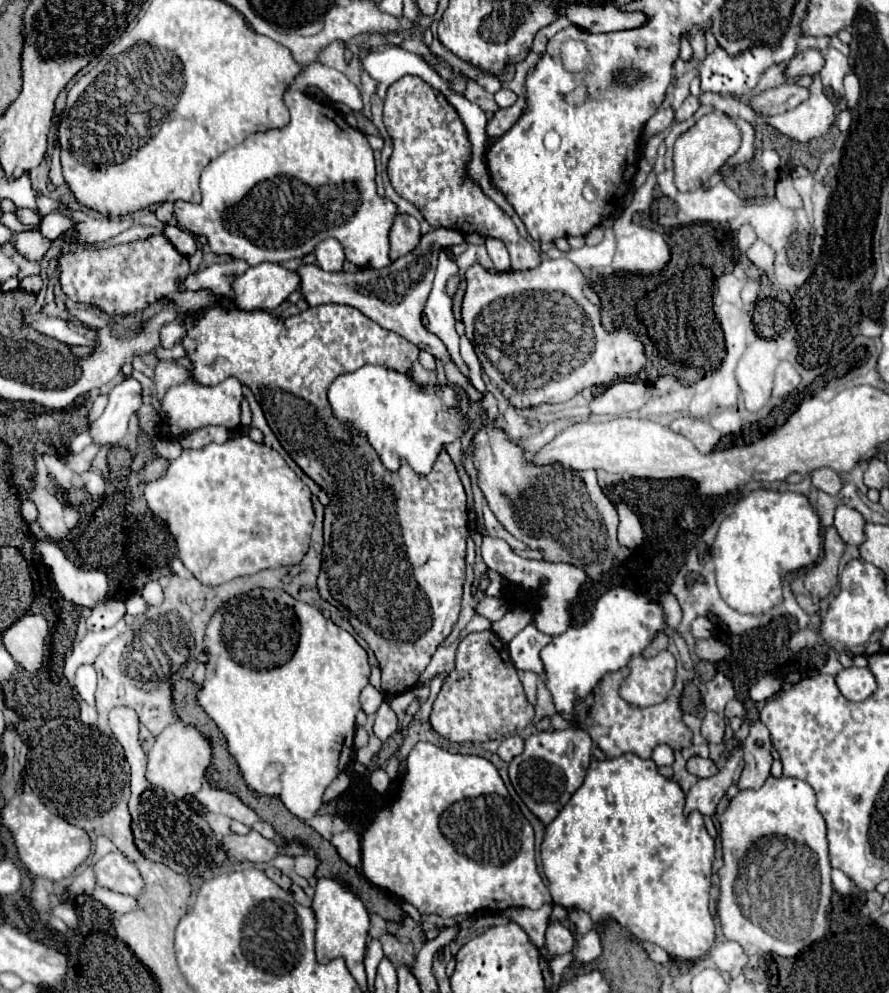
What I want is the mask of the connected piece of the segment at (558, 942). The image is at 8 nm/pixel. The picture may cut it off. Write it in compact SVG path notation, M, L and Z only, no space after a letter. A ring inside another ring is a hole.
M551 924L547 928L547 948L555 954L567 954L571 950L571 944L575 944L575 936L571 930L567 930L561 924Z

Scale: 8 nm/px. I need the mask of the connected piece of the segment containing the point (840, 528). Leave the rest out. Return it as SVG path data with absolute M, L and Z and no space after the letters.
M837 506L837 510L835 510L835 528L847 544L853 544L853 546L863 544L863 540L865 540L863 524L867 524L863 514L859 514L857 510L853 510L849 506Z

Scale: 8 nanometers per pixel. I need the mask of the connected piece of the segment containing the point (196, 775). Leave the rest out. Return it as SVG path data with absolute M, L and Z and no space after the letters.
M175 720L157 736L151 752L147 754L147 780L177 798L185 798L201 788L211 758L211 744L207 744L203 736L199 736L199 730L187 728L187 724L179 724L179 720Z

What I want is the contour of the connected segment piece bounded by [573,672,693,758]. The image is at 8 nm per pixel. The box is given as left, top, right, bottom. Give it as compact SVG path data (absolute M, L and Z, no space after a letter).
M613 674L603 676L603 680L593 688L589 696L585 696L575 706L575 722L579 728L587 730L591 740L609 756L621 756L621 754L637 754L641 758L651 758L651 752L659 744L669 744L673 750L681 750L693 744L693 732L683 722L683 712L679 706L677 696L667 696L667 700L653 704L651 708L631 708L621 696L619 696L619 684Z

